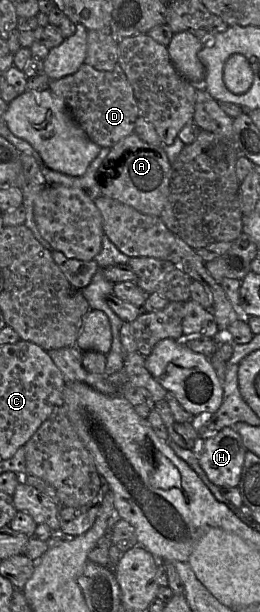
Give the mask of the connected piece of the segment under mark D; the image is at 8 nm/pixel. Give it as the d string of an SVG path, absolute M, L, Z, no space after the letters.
M84 63L76 73L51 80L48 90L64 100L74 121L101 148L111 149L121 139L134 133L140 111L132 86L118 64L110 71L100 71Z

